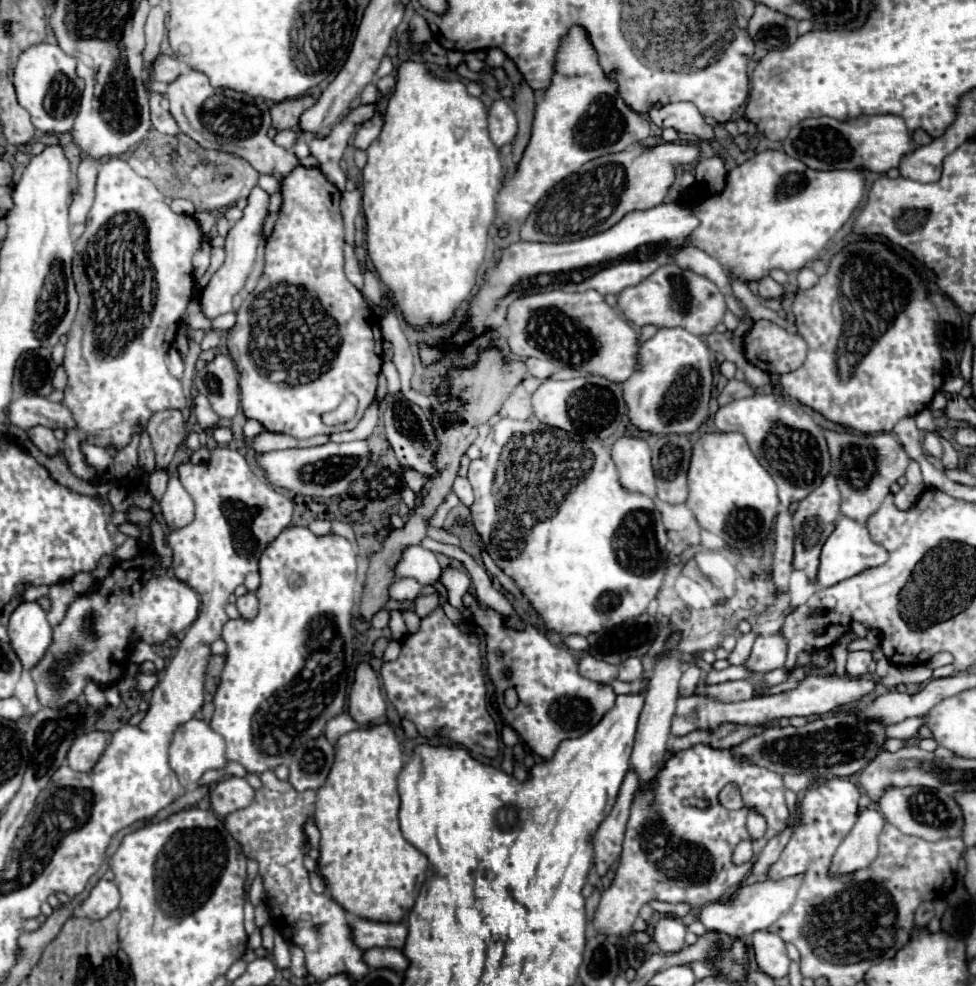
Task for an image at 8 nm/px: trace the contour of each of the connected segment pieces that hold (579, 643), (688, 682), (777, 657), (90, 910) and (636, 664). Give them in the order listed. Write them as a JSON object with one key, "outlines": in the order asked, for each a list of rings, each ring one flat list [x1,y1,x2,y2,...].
{"outlines":[[[568,635,562,643,564,643,568,649,574,649,574,651,584,651,584,649,588,649,588,641,586,641,586,637,582,637,582,635]],[[688,665,686,671,682,673,682,679,680,679,680,697,692,695,696,691,700,677,702,677,702,671,696,665]],[[774,633,768,637,758,635,746,667,752,673,768,673,768,671,784,665,786,653,788,653,788,643,786,643,784,635,780,635,780,633]],[[100,879,90,895,82,901,82,911,90,919,104,919,110,911,114,911,120,903,120,893,114,881]],[[628,657,620,663,618,679,622,681,636,681,642,677,642,661,638,657]]]}

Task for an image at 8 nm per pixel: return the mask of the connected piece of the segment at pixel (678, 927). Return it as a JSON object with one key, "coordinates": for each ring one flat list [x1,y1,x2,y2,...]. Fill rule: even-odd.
{"coordinates":[[662,917,654,929,652,929,652,939,660,947,662,953,676,953,684,947,684,935,686,927,678,917]]}

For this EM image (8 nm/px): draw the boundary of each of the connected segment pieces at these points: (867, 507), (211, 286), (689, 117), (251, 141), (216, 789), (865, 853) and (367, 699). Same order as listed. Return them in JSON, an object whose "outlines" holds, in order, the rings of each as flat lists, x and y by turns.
{"outlines":[[[824,429,824,437,832,455,832,475,838,477,838,489,842,493,842,515,866,523,868,515,872,515,888,495,892,483,904,475,910,457,892,433,858,435,852,431]],[[254,187,250,197,248,197,248,205,244,209,244,217,240,221,236,221,234,227,230,229,230,233,226,235,226,245,224,245,226,261,212,275,210,283,202,291,200,309,208,319,216,319,218,315,224,315,224,313,232,311,232,299,244,287,244,281,246,281,248,273,252,271,252,265,254,265,254,259,256,259,256,247,262,239,262,225,264,225,264,219,268,215,266,209,268,209,268,193,264,193,260,187]],[[670,103,664,107,654,107,650,111,652,123,658,127,674,127,680,133,690,133,700,139,712,139,712,127,704,121,704,115,694,103]],[[200,71,182,73,176,81,168,85,168,95,180,95,180,127,184,133,194,137,206,149,218,149,226,153,240,155,250,161,258,173,274,175,278,181,284,179,296,165,300,165,294,151,286,151,268,139,266,131,270,127,270,111,260,97,250,97,232,89,216,89,210,85,208,77]],[[228,777,212,787,210,809,218,817,226,817,232,811,248,807,248,803,252,803,252,799,254,799,254,789,248,785,246,779]],[[862,809,856,825,852,827,850,835,842,841,832,859,832,875,844,875,868,867,872,859,876,859,878,837,884,823,886,819,878,809]],[[366,661,356,667,356,679,348,695,348,713,358,725,378,721,386,715,386,701,380,693,378,675]]]}

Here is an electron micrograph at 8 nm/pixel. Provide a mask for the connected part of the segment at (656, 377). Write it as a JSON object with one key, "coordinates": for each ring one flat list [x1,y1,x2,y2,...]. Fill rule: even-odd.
{"coordinates":[[662,327,640,347,640,363,644,363,644,367,636,371,628,383,622,383,630,421,648,433,694,433,708,415,708,399,712,389,712,359,706,341,682,327]]}

